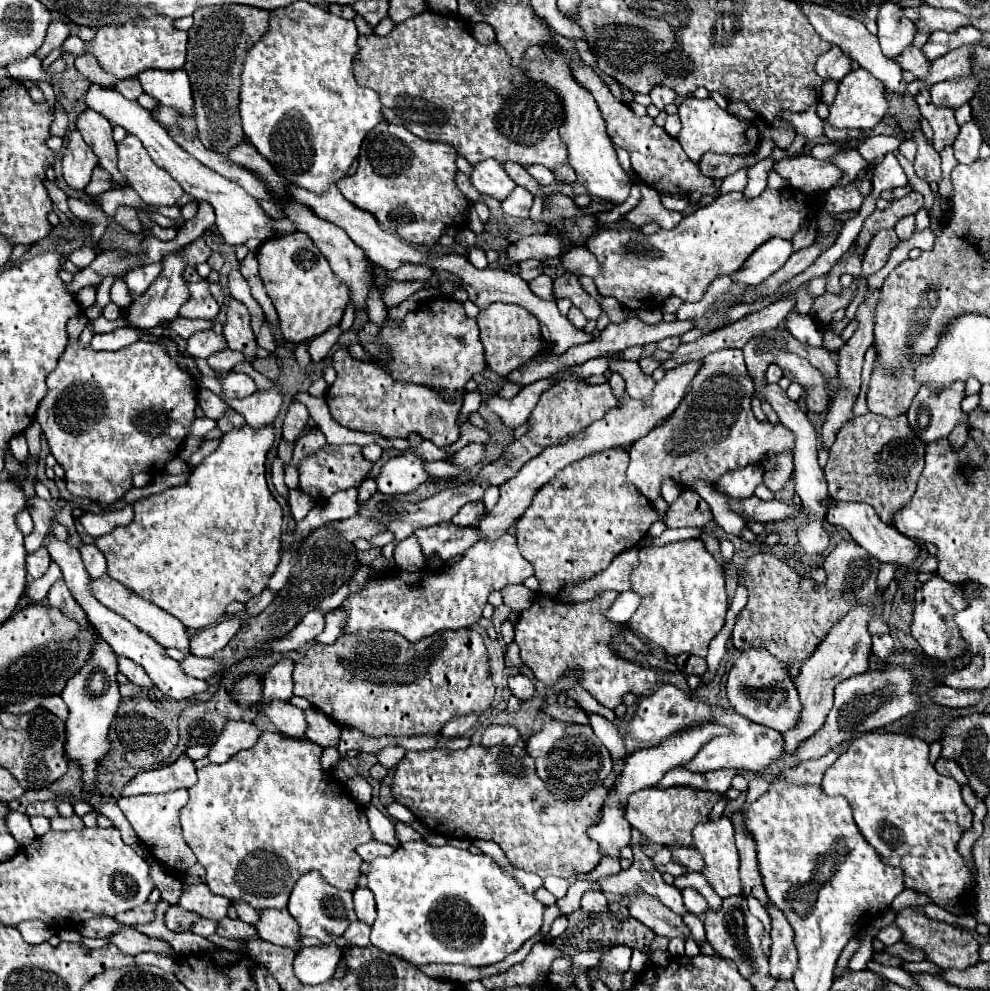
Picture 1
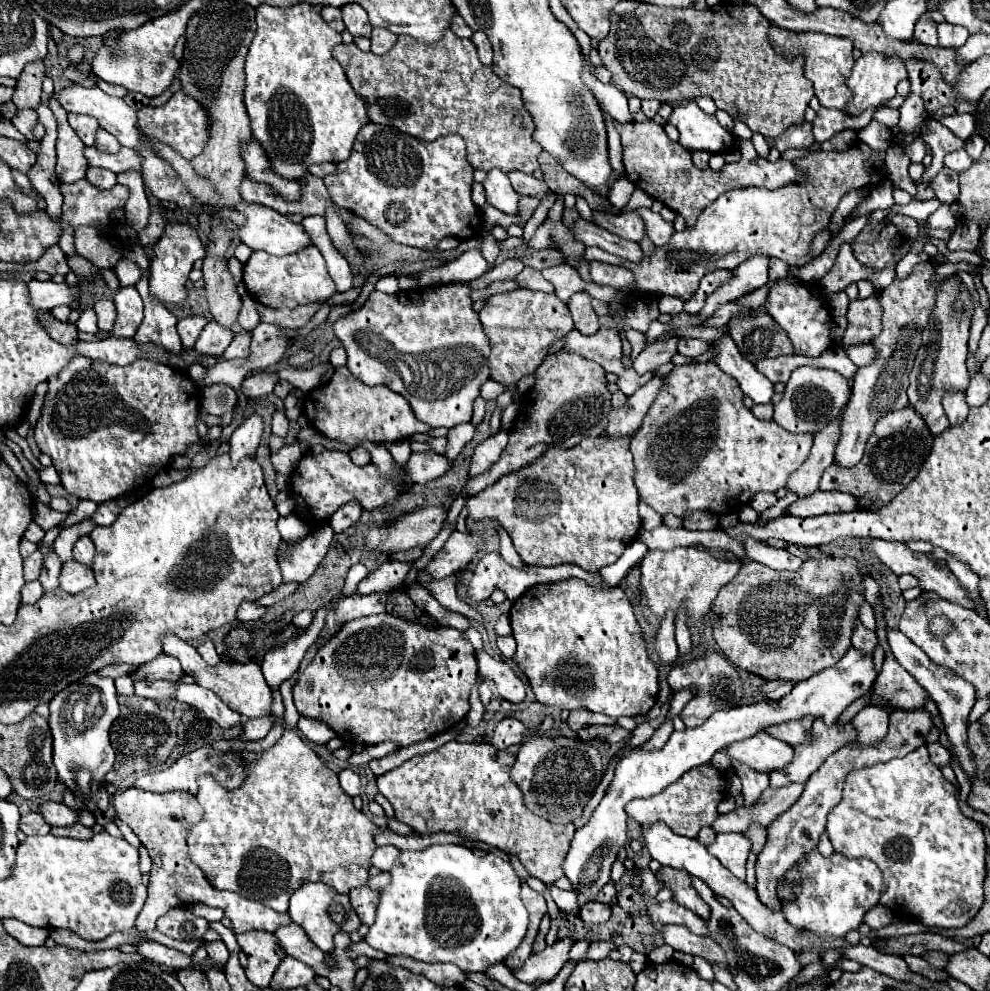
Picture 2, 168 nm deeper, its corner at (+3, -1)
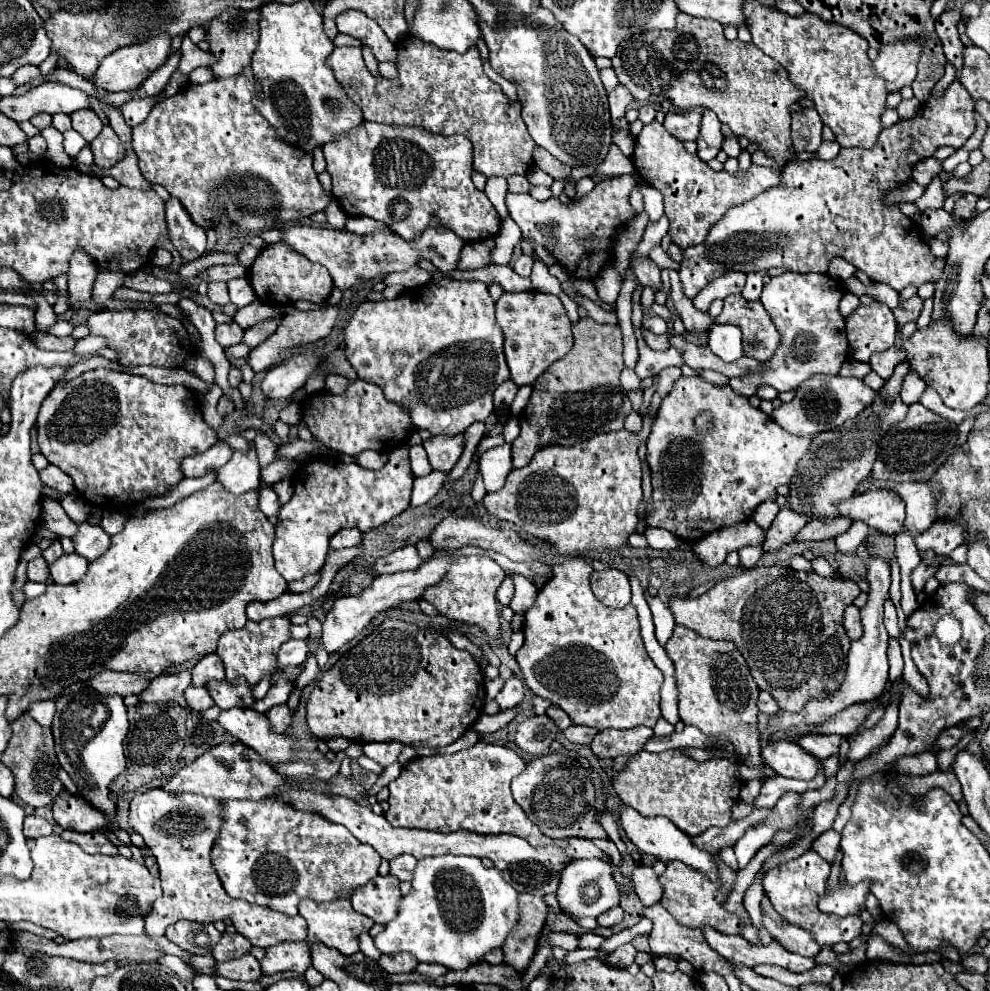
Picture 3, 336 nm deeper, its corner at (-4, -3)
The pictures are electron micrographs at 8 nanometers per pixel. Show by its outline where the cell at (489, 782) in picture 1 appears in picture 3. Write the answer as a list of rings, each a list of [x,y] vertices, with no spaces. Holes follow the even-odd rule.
[[[478,741],[472,749],[464,749],[452,755],[430,755],[430,757],[416,757],[408,765],[402,767],[402,773],[398,779],[394,779],[390,789],[390,811],[386,813],[386,819],[394,827],[416,827],[416,829],[428,829],[428,831],[474,831],[474,833],[508,833],[526,839],[530,845],[556,845],[556,847],[568,847],[568,839],[552,839],[546,837],[522,811],[520,805],[516,805],[510,781],[522,773],[526,763],[518,757],[516,751],[502,747],[502,745],[488,745]]]

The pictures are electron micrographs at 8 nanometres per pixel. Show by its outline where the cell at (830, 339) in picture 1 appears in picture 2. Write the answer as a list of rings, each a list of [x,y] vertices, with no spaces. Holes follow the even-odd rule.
[[[857,345],[857,347],[849,347],[847,349],[849,359],[857,365],[857,367],[865,367],[867,363],[873,361],[873,357],[877,355],[877,351],[869,349],[869,345]]]

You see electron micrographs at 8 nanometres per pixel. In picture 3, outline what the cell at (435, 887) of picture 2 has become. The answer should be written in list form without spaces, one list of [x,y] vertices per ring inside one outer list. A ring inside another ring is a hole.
[[[438,855],[418,861],[412,877],[412,889],[400,899],[398,917],[386,923],[384,931],[374,937],[380,953],[412,953],[422,963],[438,963],[446,969],[468,969],[484,959],[486,953],[504,945],[508,935],[520,921],[518,891],[504,881],[496,867],[486,869],[478,857],[464,855]]]

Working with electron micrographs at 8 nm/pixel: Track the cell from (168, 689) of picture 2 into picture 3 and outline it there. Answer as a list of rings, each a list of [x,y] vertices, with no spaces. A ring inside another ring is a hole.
[[[190,685],[190,687],[184,691],[184,699],[186,699],[188,707],[194,709],[194,711],[202,711],[202,709],[208,709],[208,707],[214,705],[212,697],[208,695],[208,691],[206,691],[204,687],[194,687],[194,685]]]

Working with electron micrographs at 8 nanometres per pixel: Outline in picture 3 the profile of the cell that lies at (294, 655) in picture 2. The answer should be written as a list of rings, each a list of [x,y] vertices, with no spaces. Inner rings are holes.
[[[290,639],[280,647],[278,653],[278,669],[286,667],[298,667],[306,661],[308,655],[308,645],[304,639]]]

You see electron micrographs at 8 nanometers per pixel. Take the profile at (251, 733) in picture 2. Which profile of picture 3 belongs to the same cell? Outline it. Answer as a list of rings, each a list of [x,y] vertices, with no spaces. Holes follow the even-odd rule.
[[[276,705],[272,707],[270,711],[266,711],[266,719],[270,721],[270,727],[274,733],[284,733],[290,725],[290,719],[292,719],[292,713],[286,705]]]

